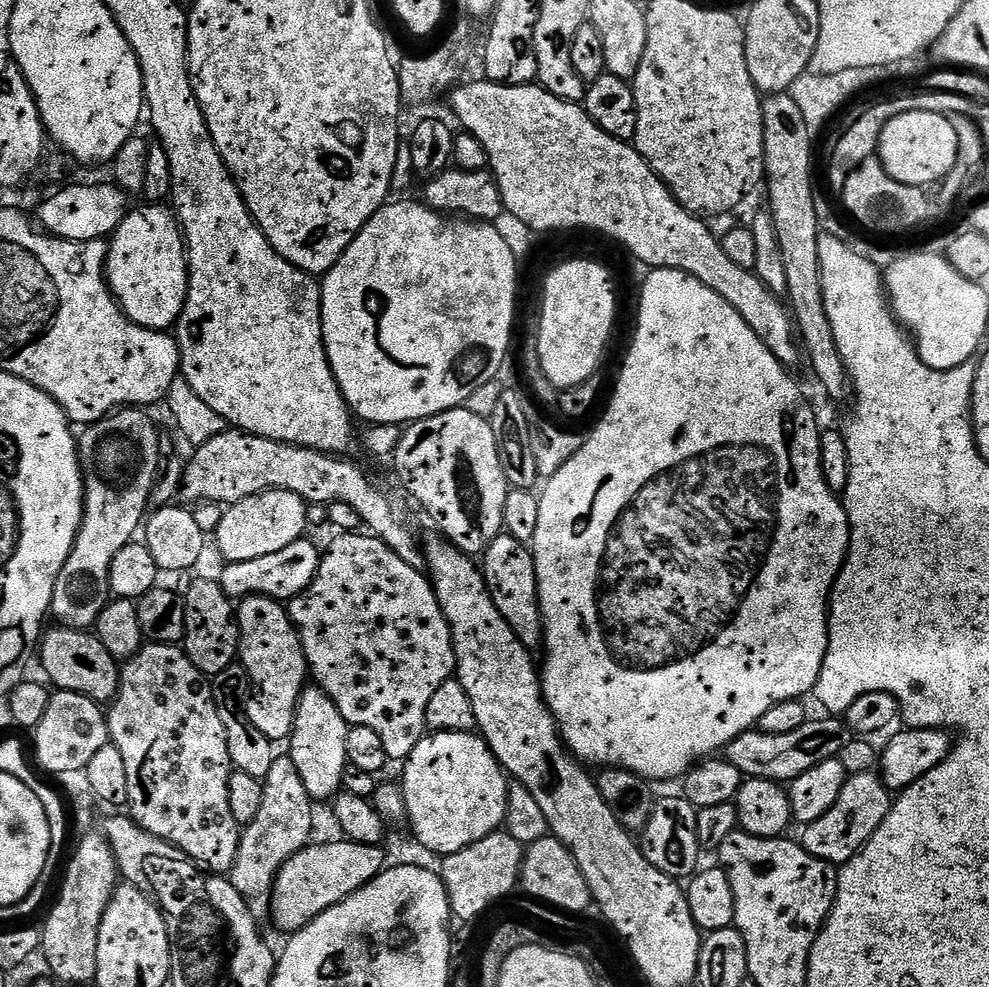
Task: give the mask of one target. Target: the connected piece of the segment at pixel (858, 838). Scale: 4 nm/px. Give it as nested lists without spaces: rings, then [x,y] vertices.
[[[875,771],[849,775],[834,806],[830,806],[830,810],[826,810],[826,814],[822,814],[818,822],[803,829],[802,843],[805,850],[827,864],[847,864],[857,856],[864,843],[874,834],[874,830],[882,826],[886,814],[892,809],[893,799],[893,793]]]

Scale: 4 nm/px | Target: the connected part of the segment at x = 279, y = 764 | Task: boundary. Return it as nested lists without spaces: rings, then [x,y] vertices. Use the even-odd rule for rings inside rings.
[[[277,755],[270,774],[262,781],[262,806],[252,821],[243,825],[240,845],[230,869],[230,879],[234,890],[246,898],[260,896],[269,891],[282,866],[294,858],[302,849],[313,843],[311,794],[302,786],[302,774],[294,766],[291,755]]]

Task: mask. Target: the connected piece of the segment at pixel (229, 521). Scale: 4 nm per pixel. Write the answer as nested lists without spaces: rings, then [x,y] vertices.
[[[268,488],[250,498],[242,498],[237,504],[229,504],[223,509],[223,516],[214,533],[216,548],[230,564],[250,562],[250,558],[262,558],[265,554],[278,554],[278,550],[286,550],[290,542],[301,539],[307,533],[304,531],[308,528],[308,511],[310,508],[306,501],[290,490]]]

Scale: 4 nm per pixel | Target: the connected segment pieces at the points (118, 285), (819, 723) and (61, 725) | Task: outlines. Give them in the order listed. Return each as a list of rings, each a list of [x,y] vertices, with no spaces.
[[[164,206],[133,207],[108,244],[106,279],[117,304],[136,324],[168,330],[179,320],[188,297],[188,257],[182,229]]]
[[[805,719],[804,723],[789,733],[764,733],[759,730],[749,730],[738,734],[728,743],[726,759],[746,778],[757,780],[775,780],[777,782],[790,782],[798,778],[798,774],[806,774],[818,762],[831,760],[839,753],[842,747],[840,735],[846,732],[843,719],[812,720]]]
[[[63,690],[53,691],[49,695],[46,714],[42,714],[42,722],[34,729],[34,736],[35,763],[40,763],[48,772],[83,773],[90,758],[94,758],[94,754],[110,742],[105,709],[82,694]]]

